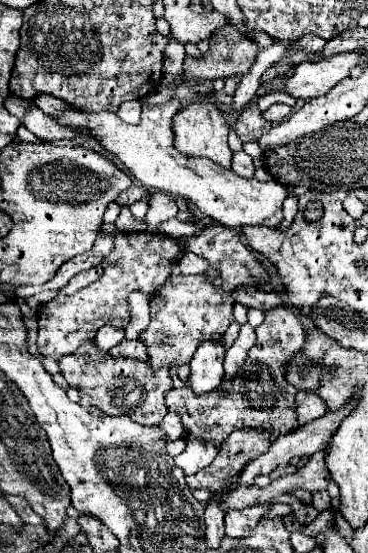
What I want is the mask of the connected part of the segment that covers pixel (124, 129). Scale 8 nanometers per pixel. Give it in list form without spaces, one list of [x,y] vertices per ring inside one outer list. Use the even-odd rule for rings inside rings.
[[[170,101],[166,105],[144,105],[142,121],[138,125],[128,125],[114,113],[68,113],[58,115],[58,123],[84,129],[88,135],[94,135],[110,153],[114,153],[130,173],[148,189],[160,189],[174,195],[180,195],[192,201],[204,215],[226,227],[246,227],[246,225],[262,225],[262,227],[280,227],[284,213],[282,201],[288,191],[276,179],[262,183],[258,179],[238,177],[234,171],[226,171],[214,161],[186,159],[186,155],[174,149],[172,135],[172,117],[180,109],[180,101]]]

